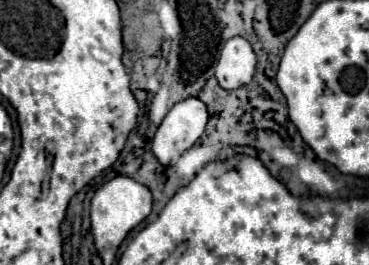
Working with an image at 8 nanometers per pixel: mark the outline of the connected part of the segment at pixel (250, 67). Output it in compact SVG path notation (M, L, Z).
M242 36L230 38L224 44L220 60L216 64L218 84L224 90L236 90L252 80L254 68L256 68L256 54L250 42Z

